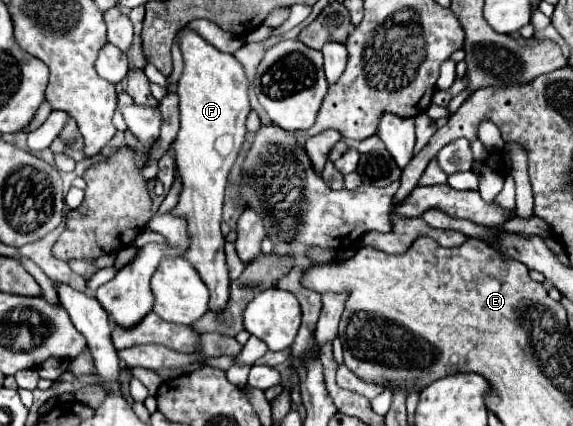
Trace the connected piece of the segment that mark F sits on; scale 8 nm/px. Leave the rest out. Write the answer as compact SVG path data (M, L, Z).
M182 27L176 33L176 41L184 57L184 71L178 81L180 131L172 143L172 151L176 157L182 191L172 213L186 221L190 233L190 245L182 257L190 261L190 265L194 265L194 269L210 289L210 311L222 311L226 309L226 301L230 297L230 277L226 273L224 255L226 241L220 233L222 197L226 177L246 137L244 123L250 113L248 81L242 65L234 55L218 51L216 47L206 43L194 29Z

